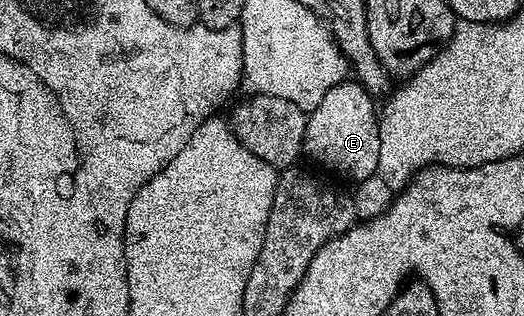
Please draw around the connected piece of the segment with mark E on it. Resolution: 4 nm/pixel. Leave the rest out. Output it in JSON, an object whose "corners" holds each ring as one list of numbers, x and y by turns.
{"corners":[[346,81,327,89,327,93,321,96,314,106,318,107,313,112,310,110,305,120,304,154,310,155,315,162,322,163,329,171,338,171,345,179,360,181,376,176,379,165,380,125,378,123,379,111,377,107,373,108,373,103,375,103,374,96,356,81]]}

